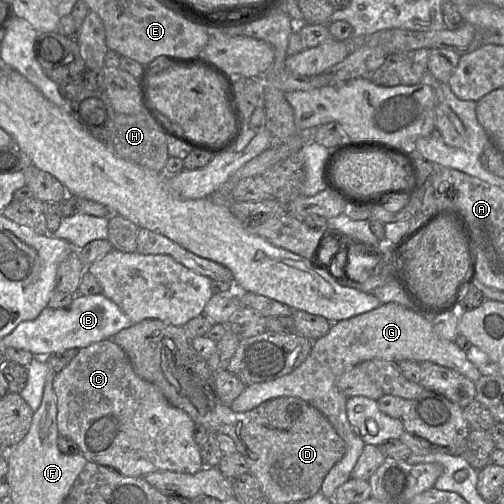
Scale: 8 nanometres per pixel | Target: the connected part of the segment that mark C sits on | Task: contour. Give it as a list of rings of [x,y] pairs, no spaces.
[[[111,339],[94,342],[87,347],[78,349],[71,362],[63,370],[54,375],[52,384],[57,400],[57,426],[59,433],[76,443],[81,455],[87,461],[110,467],[126,477],[143,477],[148,473],[157,471],[194,474],[204,467],[200,448],[194,441],[194,427],[196,424],[187,413],[173,407],[155,385],[139,377],[134,371],[126,353]]]

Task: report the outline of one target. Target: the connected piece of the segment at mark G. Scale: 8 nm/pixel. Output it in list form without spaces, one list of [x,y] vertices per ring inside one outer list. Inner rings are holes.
[[[390,302],[348,320],[331,323],[328,333],[313,341],[309,356],[300,366],[275,380],[247,385],[230,407],[234,412],[245,412],[273,398],[297,397],[320,411],[346,445],[344,457],[331,468],[320,489],[321,494],[333,500],[337,488],[351,478],[365,446],[357,430],[348,421],[347,397],[338,389],[337,380],[346,371],[374,359],[396,363],[404,360],[433,362],[457,371],[474,383],[482,376],[455,341],[445,340],[436,334],[432,319],[422,317],[411,307]]]

